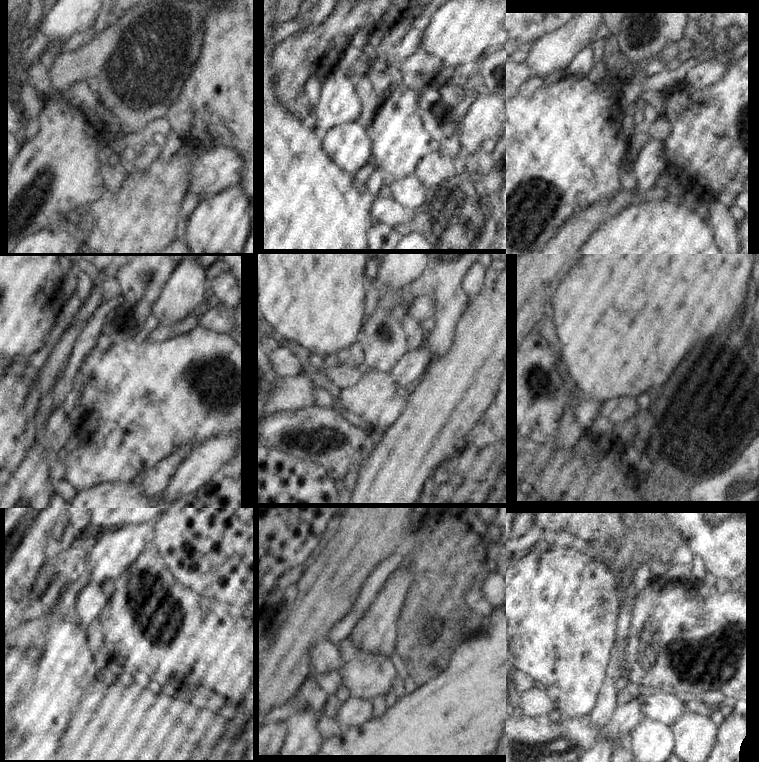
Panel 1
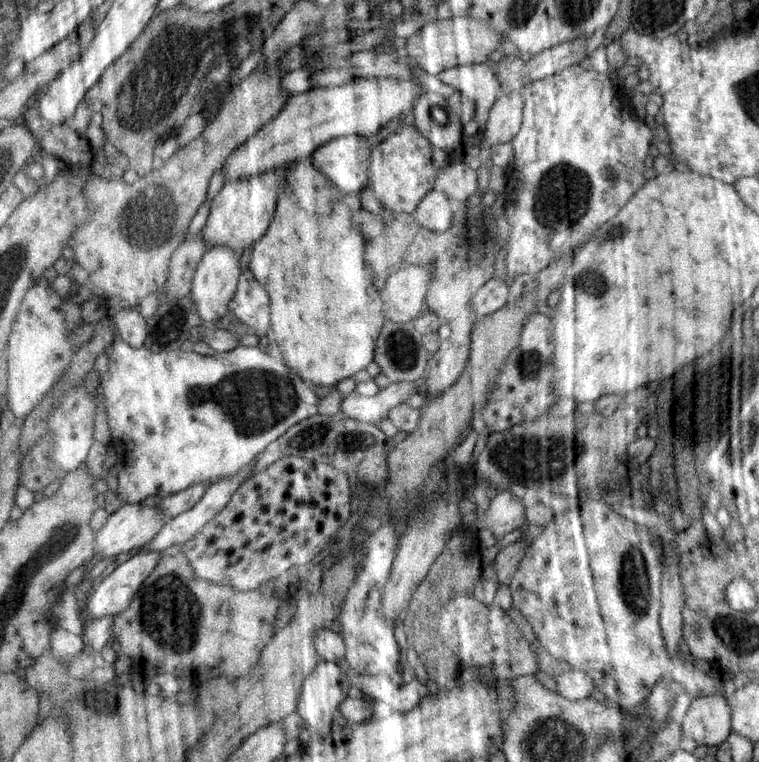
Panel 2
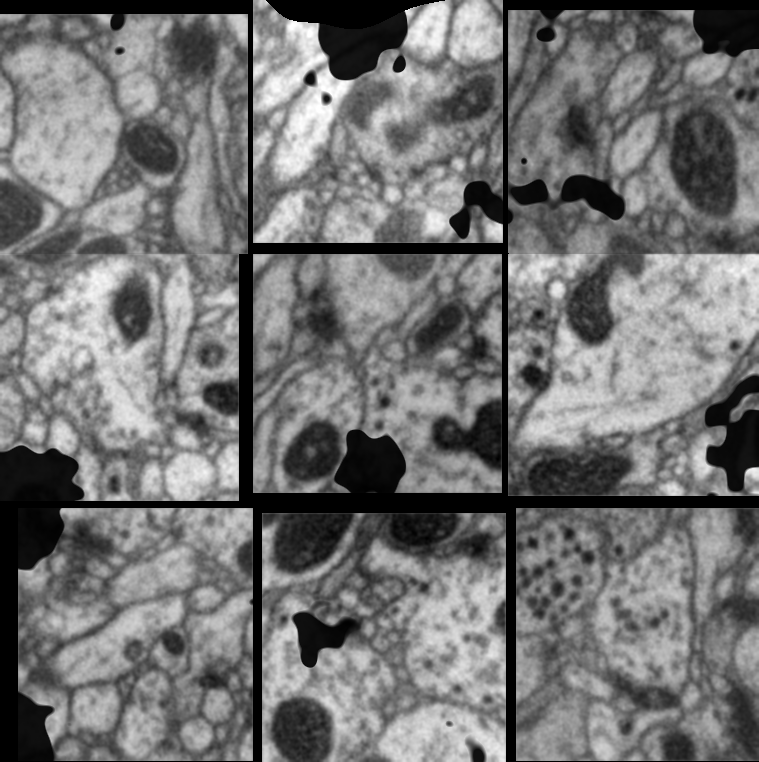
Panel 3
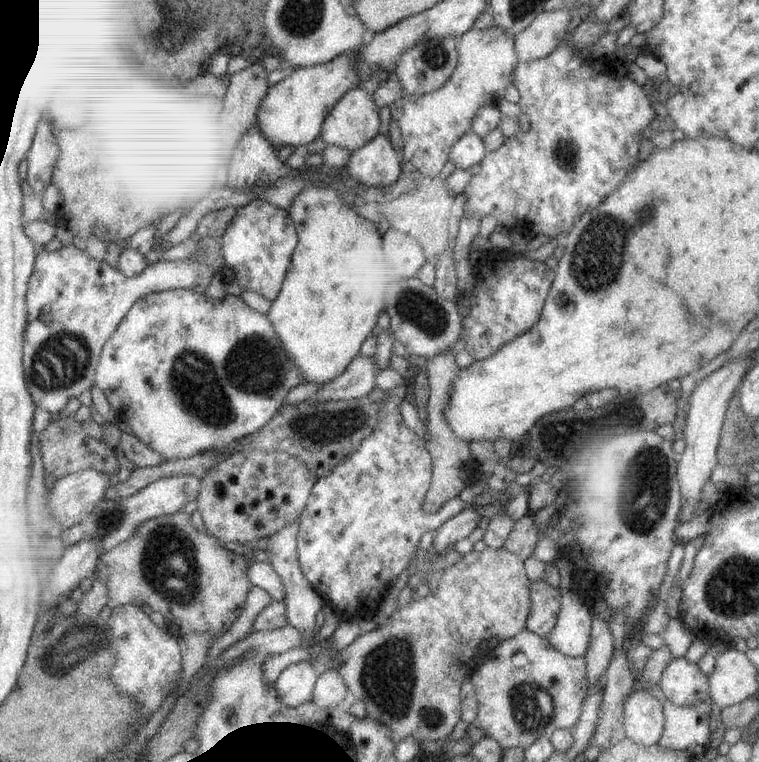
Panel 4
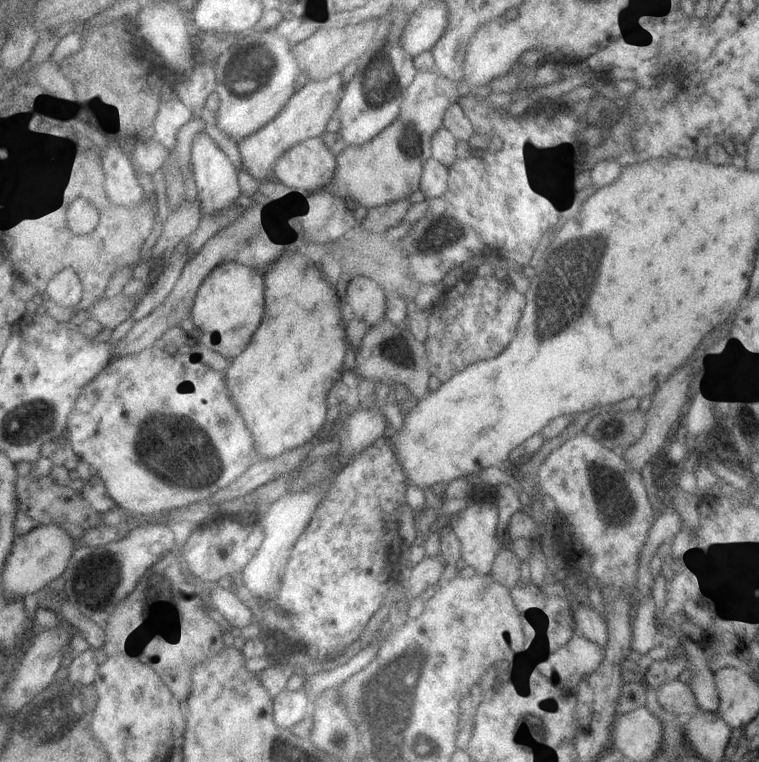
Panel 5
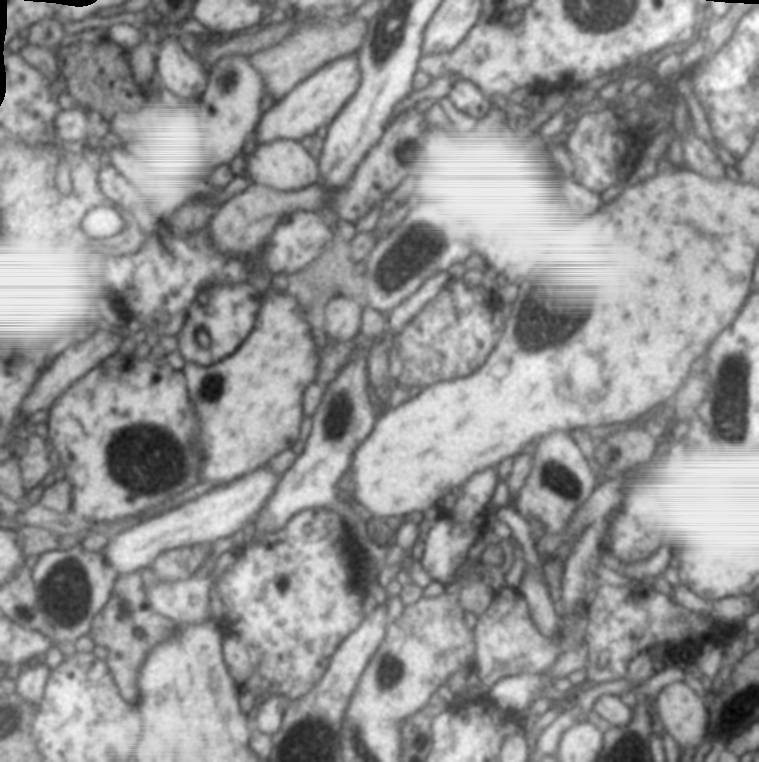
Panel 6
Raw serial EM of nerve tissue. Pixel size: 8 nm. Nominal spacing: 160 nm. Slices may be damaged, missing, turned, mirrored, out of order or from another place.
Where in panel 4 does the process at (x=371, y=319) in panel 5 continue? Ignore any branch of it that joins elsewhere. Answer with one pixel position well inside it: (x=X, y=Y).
(x=403, y=255)

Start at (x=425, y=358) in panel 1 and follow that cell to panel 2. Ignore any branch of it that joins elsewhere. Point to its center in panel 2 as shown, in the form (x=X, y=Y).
(x=367, y=409)

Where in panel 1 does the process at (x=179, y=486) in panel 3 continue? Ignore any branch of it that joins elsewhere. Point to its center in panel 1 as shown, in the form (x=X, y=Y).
(x=652, y=742)

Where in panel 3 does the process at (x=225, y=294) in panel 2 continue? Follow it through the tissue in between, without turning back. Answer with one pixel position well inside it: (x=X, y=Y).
(x=492, y=269)

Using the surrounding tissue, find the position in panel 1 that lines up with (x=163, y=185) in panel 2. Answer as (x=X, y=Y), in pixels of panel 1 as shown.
(x=158, y=165)

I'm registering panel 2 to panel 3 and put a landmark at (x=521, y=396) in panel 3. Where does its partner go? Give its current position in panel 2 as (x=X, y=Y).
(x=503, y=375)

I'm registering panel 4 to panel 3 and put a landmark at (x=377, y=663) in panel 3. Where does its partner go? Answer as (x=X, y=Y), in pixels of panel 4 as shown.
(x=652, y=96)

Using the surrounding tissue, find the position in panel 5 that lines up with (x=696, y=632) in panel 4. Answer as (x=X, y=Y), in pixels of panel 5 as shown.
(x=699, y=656)

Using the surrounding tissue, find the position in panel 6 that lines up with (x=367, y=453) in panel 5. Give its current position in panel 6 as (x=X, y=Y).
(x=345, y=465)

